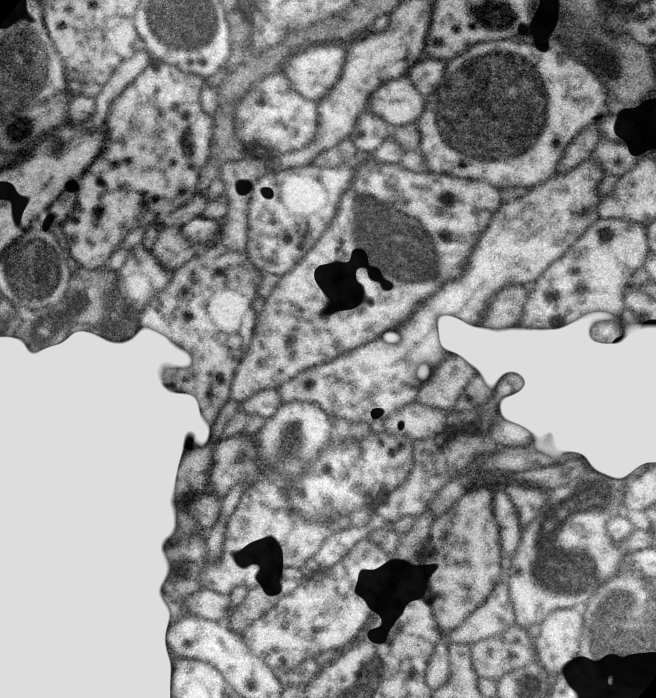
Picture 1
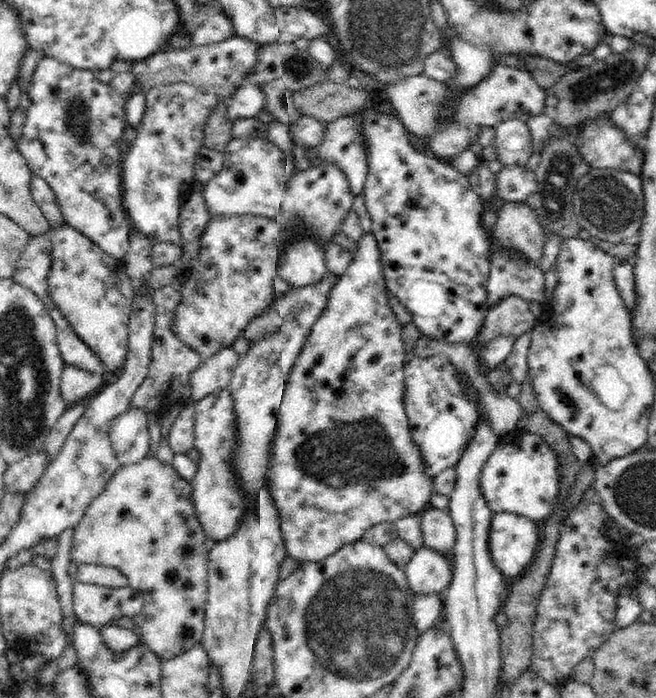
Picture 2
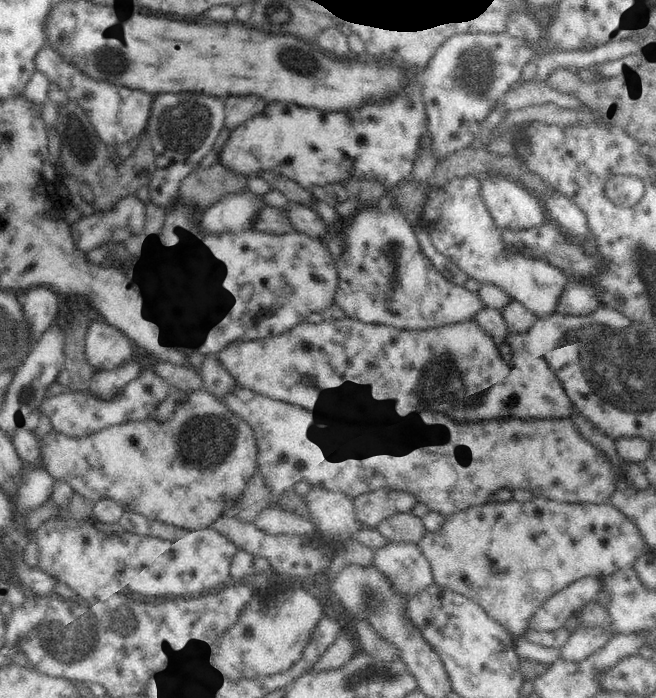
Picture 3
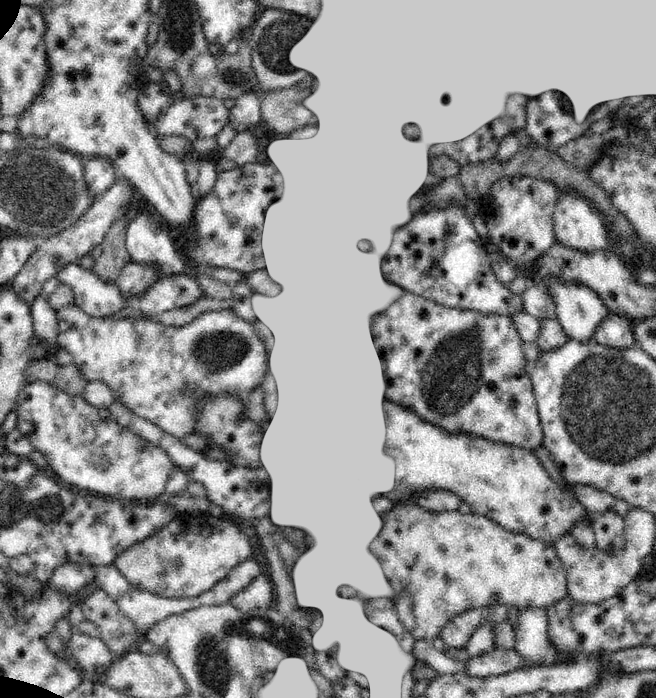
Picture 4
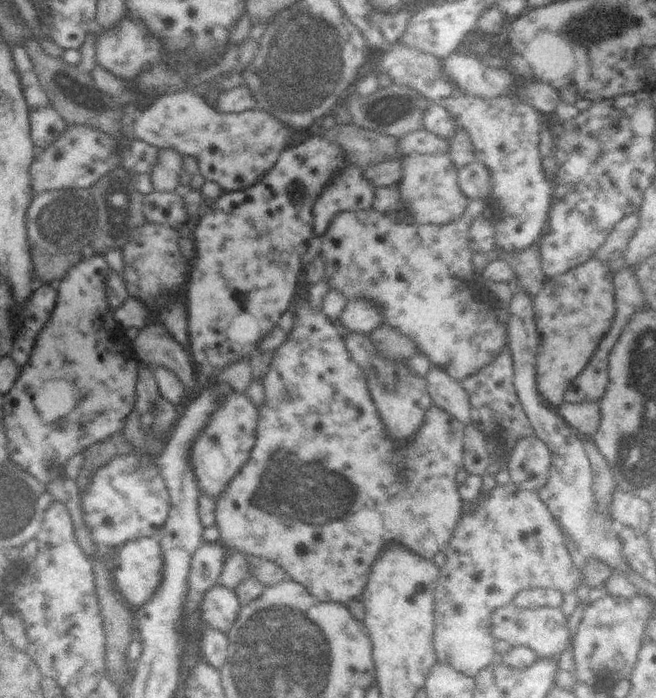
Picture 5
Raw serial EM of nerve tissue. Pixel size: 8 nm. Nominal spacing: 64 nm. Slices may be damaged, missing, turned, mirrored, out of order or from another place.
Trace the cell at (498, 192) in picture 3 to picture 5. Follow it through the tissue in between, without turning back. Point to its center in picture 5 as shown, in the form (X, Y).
(136, 569)

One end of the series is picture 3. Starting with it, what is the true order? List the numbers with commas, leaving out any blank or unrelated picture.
3, 4, 1, 2, 5

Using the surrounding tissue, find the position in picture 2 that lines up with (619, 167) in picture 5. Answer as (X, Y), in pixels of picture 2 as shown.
(58, 138)

